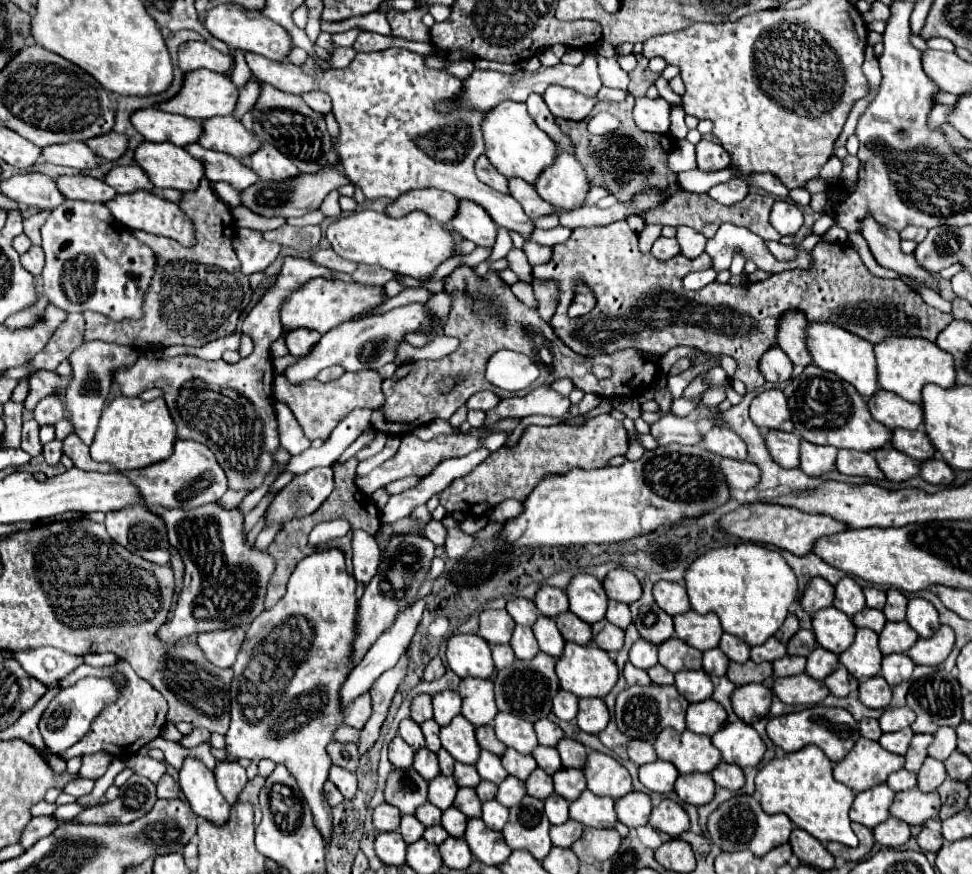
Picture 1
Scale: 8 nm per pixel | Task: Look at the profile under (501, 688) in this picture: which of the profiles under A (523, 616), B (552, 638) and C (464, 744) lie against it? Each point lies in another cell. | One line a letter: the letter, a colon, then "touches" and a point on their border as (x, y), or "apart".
A: apart
B: touches (548, 654)
C: apart

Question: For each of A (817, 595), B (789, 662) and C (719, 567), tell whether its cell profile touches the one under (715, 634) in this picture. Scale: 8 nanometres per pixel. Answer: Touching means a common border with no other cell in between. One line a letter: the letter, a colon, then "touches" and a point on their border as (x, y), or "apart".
A: apart
B: apart
C: touches (712, 612)

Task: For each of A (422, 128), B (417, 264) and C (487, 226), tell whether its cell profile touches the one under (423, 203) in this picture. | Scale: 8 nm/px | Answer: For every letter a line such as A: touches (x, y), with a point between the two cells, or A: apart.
A: touches (427, 187)
B: touches (416, 210)
C: touches (456, 212)

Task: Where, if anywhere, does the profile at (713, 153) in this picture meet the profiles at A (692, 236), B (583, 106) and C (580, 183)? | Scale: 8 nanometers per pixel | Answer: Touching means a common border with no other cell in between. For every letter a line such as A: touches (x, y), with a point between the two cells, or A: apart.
A: apart
B: apart
C: apart

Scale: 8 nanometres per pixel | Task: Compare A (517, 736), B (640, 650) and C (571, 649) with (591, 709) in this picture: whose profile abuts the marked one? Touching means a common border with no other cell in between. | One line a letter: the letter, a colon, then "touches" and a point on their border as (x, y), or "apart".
A: apart
B: apart
C: touches (591, 697)

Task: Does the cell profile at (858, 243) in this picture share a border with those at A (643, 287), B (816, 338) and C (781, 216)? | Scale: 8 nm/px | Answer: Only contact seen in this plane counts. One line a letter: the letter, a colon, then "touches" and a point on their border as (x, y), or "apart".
A: touches (866, 265)
B: apart
C: apart

